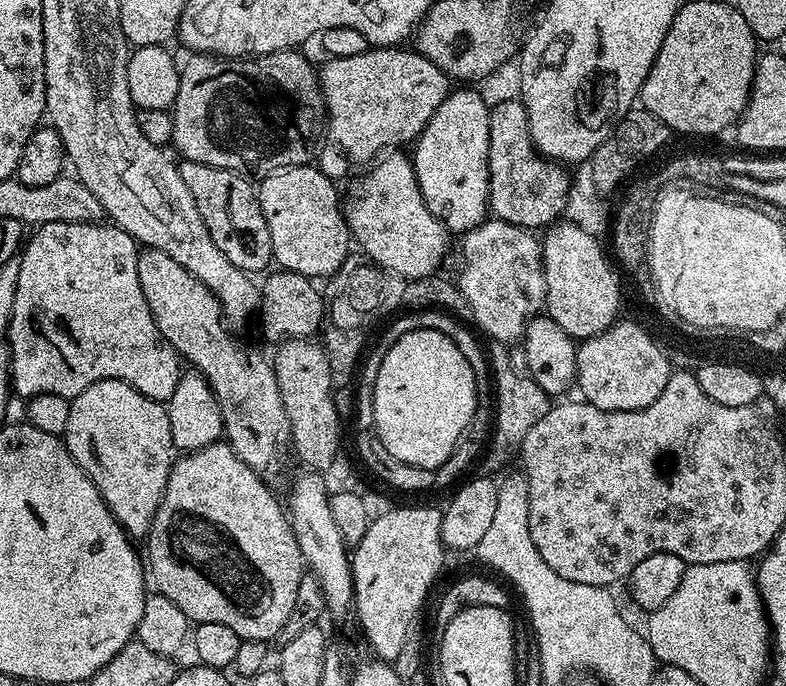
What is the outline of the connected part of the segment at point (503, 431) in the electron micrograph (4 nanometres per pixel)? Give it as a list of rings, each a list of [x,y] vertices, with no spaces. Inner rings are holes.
[[[507,351],[500,352],[491,361],[490,367],[494,373],[494,427],[490,432],[490,443],[487,445],[486,453],[488,457],[484,460],[483,471],[488,474],[496,474],[492,472],[503,473],[504,467],[508,464],[508,459],[511,456],[515,457],[519,453],[520,448],[524,445],[526,434],[530,434],[530,429],[535,426],[542,418],[546,418],[550,407],[550,398],[542,390],[542,386],[538,386],[538,382],[534,382],[531,376],[523,376],[514,371],[511,366],[511,358]]]

